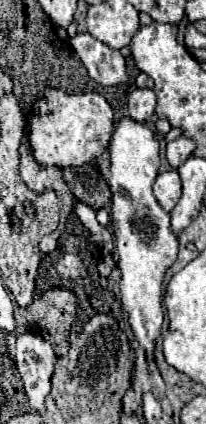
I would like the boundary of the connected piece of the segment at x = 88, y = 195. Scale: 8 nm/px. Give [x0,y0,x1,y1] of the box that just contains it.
[62,164,112,210]

